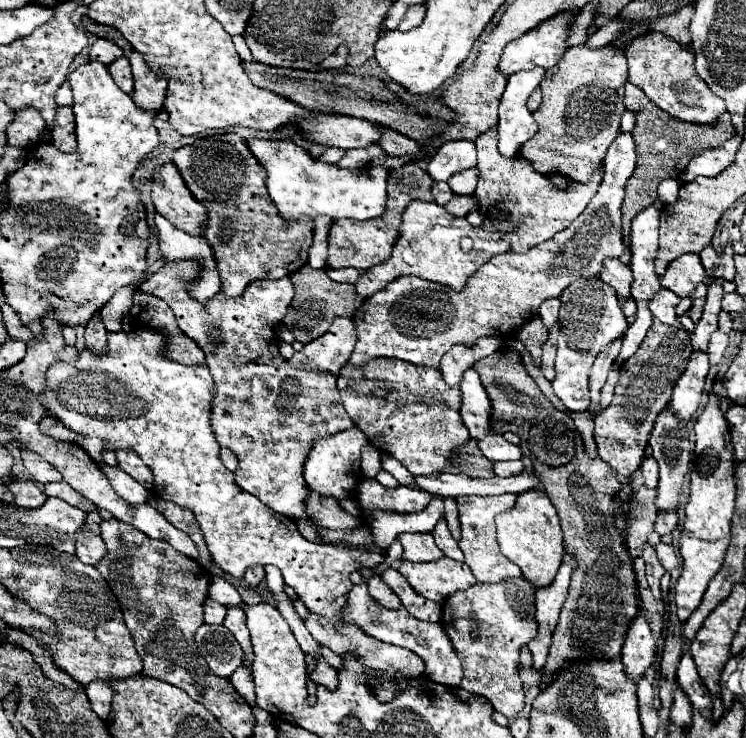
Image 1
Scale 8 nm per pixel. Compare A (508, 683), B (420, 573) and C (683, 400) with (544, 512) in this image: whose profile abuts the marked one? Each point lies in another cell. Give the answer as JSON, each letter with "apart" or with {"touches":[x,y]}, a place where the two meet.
{"A":{"touches":[529,581]},"B":"apart","C":"apart"}

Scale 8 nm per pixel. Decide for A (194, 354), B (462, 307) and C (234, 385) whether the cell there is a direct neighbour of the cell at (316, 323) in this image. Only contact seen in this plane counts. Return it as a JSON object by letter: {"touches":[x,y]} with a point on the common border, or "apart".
{"A":"apart","B":{"touches":[357,308]},"C":{"touches":[328,329]}}

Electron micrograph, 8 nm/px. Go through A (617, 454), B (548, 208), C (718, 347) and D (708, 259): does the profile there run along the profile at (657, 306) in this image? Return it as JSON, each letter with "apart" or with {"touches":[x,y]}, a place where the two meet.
{"A":{"touches":[664,322]},"B":"apart","C":"apart","D":"apart"}

